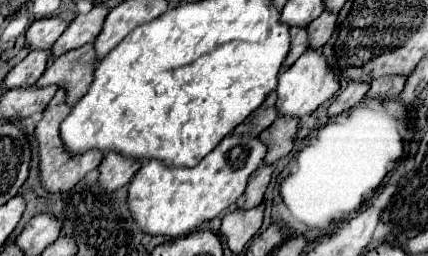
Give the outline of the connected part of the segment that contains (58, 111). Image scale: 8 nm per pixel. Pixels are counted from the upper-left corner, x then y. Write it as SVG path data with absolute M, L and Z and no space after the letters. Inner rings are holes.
M59 89L55 97L49 101L47 109L43 111L43 119L37 123L37 129L35 129L35 139L39 141L39 157L41 157L41 179L47 191L69 191L71 187L75 187L75 183L79 183L79 179L85 177L85 173L93 171L103 161L101 151L87 151L77 157L67 153L59 137L59 125L69 115L69 111L71 107L65 103L65 91Z

